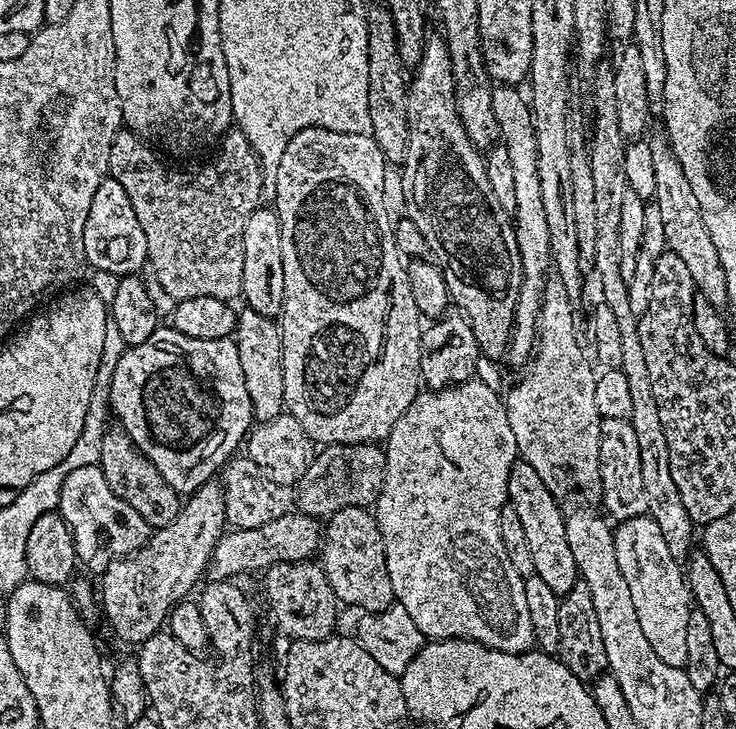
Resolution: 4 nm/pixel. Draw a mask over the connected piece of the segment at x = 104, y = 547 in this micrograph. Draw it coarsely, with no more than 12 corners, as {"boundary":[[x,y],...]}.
{"boundary":[[103,467],[65,474],[55,507],[75,555],[101,574],[150,529]]}

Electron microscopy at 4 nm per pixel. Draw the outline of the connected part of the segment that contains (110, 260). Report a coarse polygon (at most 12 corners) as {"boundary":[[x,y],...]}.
{"boundary":[[119,178],[94,190],[84,231],[93,269],[120,274],[149,259]]}

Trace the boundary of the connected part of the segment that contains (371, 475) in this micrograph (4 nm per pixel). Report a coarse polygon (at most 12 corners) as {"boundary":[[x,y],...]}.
{"boundary":[[376,444],[320,448],[303,507],[375,505],[386,474]]}

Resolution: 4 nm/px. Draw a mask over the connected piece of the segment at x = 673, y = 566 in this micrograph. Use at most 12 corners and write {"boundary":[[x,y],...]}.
{"boundary":[[652,517],[615,541],[638,626],[679,668],[682,570]]}

